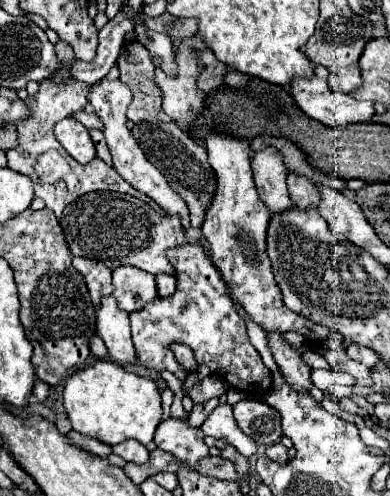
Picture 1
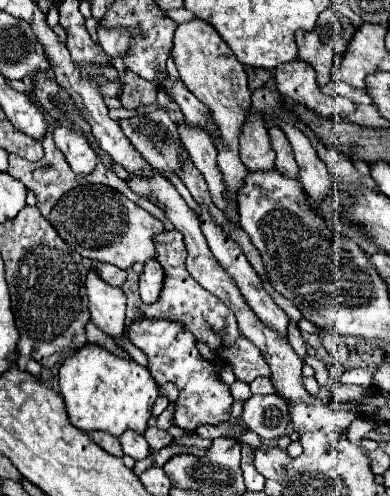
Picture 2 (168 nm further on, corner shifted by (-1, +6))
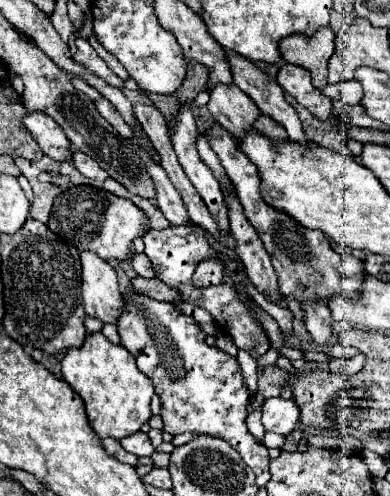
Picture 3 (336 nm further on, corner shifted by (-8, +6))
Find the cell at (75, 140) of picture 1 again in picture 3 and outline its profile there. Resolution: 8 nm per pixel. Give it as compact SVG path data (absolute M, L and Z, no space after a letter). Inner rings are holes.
M74 150L72 152L72 164L86 178L92 178L92 180L106 180L108 178L108 174L96 164L96 160L92 160L90 156L84 156L84 152L80 152L80 150Z

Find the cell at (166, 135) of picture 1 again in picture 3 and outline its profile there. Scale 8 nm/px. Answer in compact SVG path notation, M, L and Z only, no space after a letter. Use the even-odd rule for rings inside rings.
M100 98L96 102L96 108L120 132L120 136L124 136L124 138L130 138L132 136L132 128L128 128L128 124L124 124L124 118L120 116L120 112L116 112L116 108L112 108L112 104L108 104L108 100Z

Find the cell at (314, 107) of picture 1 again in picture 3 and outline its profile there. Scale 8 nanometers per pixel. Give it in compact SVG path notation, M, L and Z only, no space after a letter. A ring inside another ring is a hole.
M286 62L280 68L276 82L282 86L284 92L294 96L296 102L308 108L316 118L326 120L332 114L332 100L312 86L312 76L306 68Z

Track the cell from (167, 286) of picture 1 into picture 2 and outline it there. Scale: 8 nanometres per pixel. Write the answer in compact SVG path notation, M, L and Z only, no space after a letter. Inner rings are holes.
M147 260L143 266L143 272L139 276L141 302L153 304L155 300L159 300L159 292L163 288L163 278L165 278L165 274L161 272L161 266L157 266L155 260Z

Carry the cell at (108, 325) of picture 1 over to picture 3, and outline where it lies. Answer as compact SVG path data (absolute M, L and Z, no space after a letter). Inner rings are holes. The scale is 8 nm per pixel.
M82 252L82 300L88 316L116 324L124 312L124 296L120 292L114 268L94 252Z

